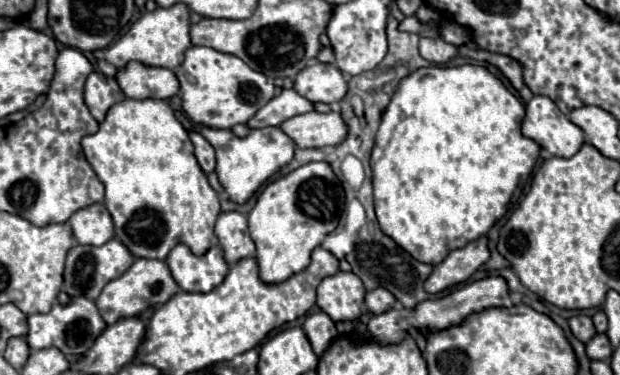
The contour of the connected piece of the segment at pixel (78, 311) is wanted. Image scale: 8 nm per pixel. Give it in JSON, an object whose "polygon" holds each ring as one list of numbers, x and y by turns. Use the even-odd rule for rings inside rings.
{"polygon":[[83,296,71,298,69,304,65,304,65,306,55,302,47,314,31,314,27,318,27,322,29,322,29,334,25,340,31,350,43,350,43,348,55,346,55,348,63,350,65,356,85,354,95,344,95,338,99,338,99,334,107,326,99,314,95,302,89,298,83,298]]}

